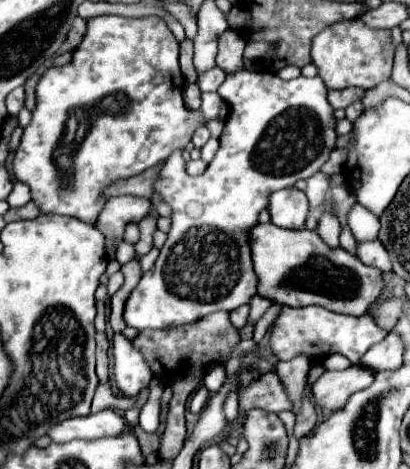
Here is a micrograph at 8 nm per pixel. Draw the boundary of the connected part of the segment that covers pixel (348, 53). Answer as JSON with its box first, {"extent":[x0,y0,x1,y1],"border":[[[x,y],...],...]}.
{"extent":[311,17,393,89],"border":[[[359,17],[329,25],[313,37],[311,59],[319,69],[319,77],[325,81],[329,89],[345,89],[345,87],[361,87],[371,89],[381,81],[391,77],[393,67],[393,43],[391,31],[387,29],[369,29]]]}

